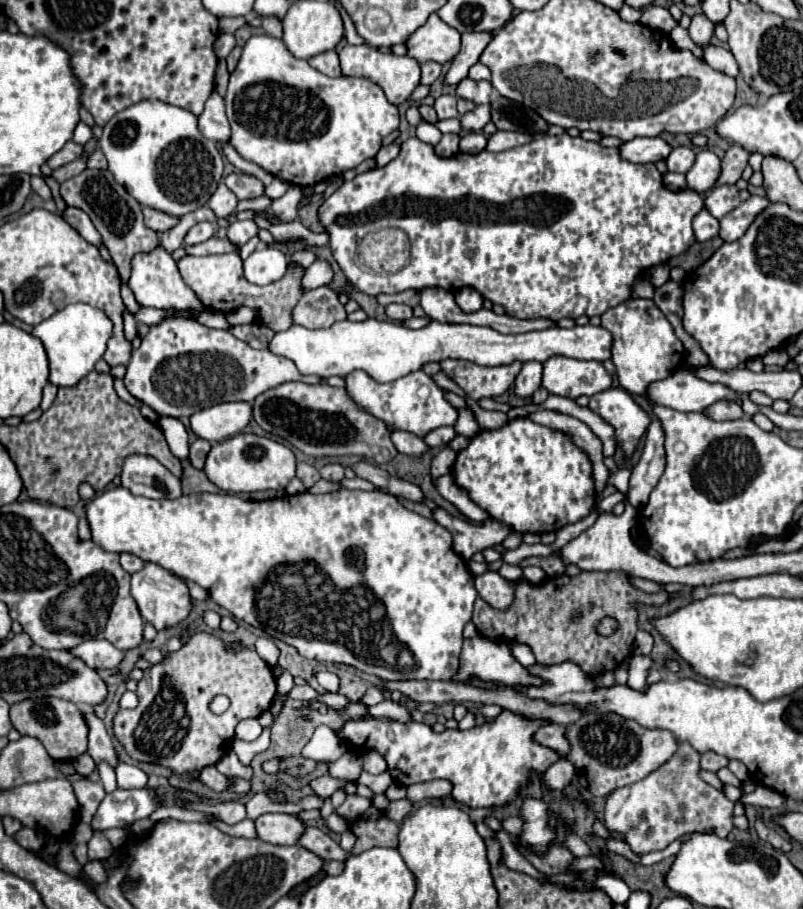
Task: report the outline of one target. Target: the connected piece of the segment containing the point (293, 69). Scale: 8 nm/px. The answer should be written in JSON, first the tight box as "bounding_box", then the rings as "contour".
{"bounding_box":[226,35,398,187],"contour":[[[254,35],[246,41],[246,45],[242,47],[242,55],[240,55],[240,61],[238,61],[238,67],[236,71],[230,75],[230,85],[228,85],[228,93],[226,93],[226,115],[228,115],[228,121],[232,125],[232,137],[230,137],[230,145],[238,151],[238,155],[246,161],[252,161],[256,165],[260,165],[262,169],[266,169],[268,173],[272,173],[274,177],[280,177],[284,181],[288,181],[290,185],[298,185],[298,187],[312,187],[320,181],[326,181],[328,177],[332,175],[340,175],[348,169],[354,169],[358,167],[364,159],[370,159],[378,153],[380,145],[382,145],[382,139],[388,137],[392,131],[398,129],[398,109],[396,105],[388,103],[388,99],[384,97],[384,91],[374,85],[370,79],[364,79],[364,77],[328,77],[328,75],[322,75],[320,71],[312,69],[308,65],[308,61],[304,59],[296,59],[284,45],[282,39],[276,39],[276,37],[270,37],[270,35]]]}

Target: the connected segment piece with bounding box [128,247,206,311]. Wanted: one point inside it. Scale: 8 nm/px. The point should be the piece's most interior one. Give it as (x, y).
(155, 280)

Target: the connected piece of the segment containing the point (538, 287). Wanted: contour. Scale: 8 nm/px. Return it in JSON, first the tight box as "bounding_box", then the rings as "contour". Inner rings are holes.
{"bounding_box":[318,135,704,321],"contour":[[[544,135],[538,137],[526,145],[502,151],[502,153],[490,153],[490,151],[480,151],[476,155],[468,155],[468,153],[460,153],[456,157],[448,157],[448,159],[440,159],[432,145],[422,143],[420,139],[412,137],[408,141],[402,143],[400,155],[390,161],[386,167],[376,167],[372,171],[360,173],[356,175],[352,181],[344,181],[344,185],[332,193],[320,207],[318,215],[320,215],[320,223],[324,225],[324,229],[330,233],[330,247],[332,247],[332,255],[338,261],[340,269],[344,271],[344,275],[348,277],[348,281],[362,293],[366,295],[378,295],[378,293],[400,293],[406,289],[426,289],[426,287],[442,287],[442,289],[462,289],[462,287],[474,287],[484,299],[490,299],[492,303],[498,303],[506,309],[506,315],[516,317],[516,319],[538,319],[538,317],[546,317],[552,321],[558,321],[562,317],[570,317],[576,319],[580,315],[602,315],[606,309],[616,307],[620,303],[624,303],[626,299],[630,299],[630,289],[634,285],[634,281],[650,267],[654,265],[662,265],[672,257],[678,257],[682,253],[688,251],[690,245],[696,243],[694,233],[692,233],[692,219],[698,215],[698,211],[704,209],[704,195],[684,189],[684,191],[670,191],[664,187],[662,183],[662,175],[656,169],[654,163],[646,163],[646,165],[638,165],[638,163],[630,163],[624,161],[620,157],[620,149],[618,147],[604,147],[600,143],[594,141],[584,141],[582,137],[570,137],[570,135]],[[382,227],[398,227],[402,229],[408,237],[410,237],[410,263],[400,269],[398,273],[372,273],[372,271],[364,271],[358,261],[356,261],[356,247],[358,241],[368,235],[374,229],[382,229]]]}

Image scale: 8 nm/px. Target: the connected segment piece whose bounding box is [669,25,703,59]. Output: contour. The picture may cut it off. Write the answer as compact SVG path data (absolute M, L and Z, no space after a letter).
M677 25L670 33L670 40L674 44L675 47L680 49L689 49L692 53L699 59L703 59L703 52L698 47L690 36L688 35L688 31L682 28L680 25Z

